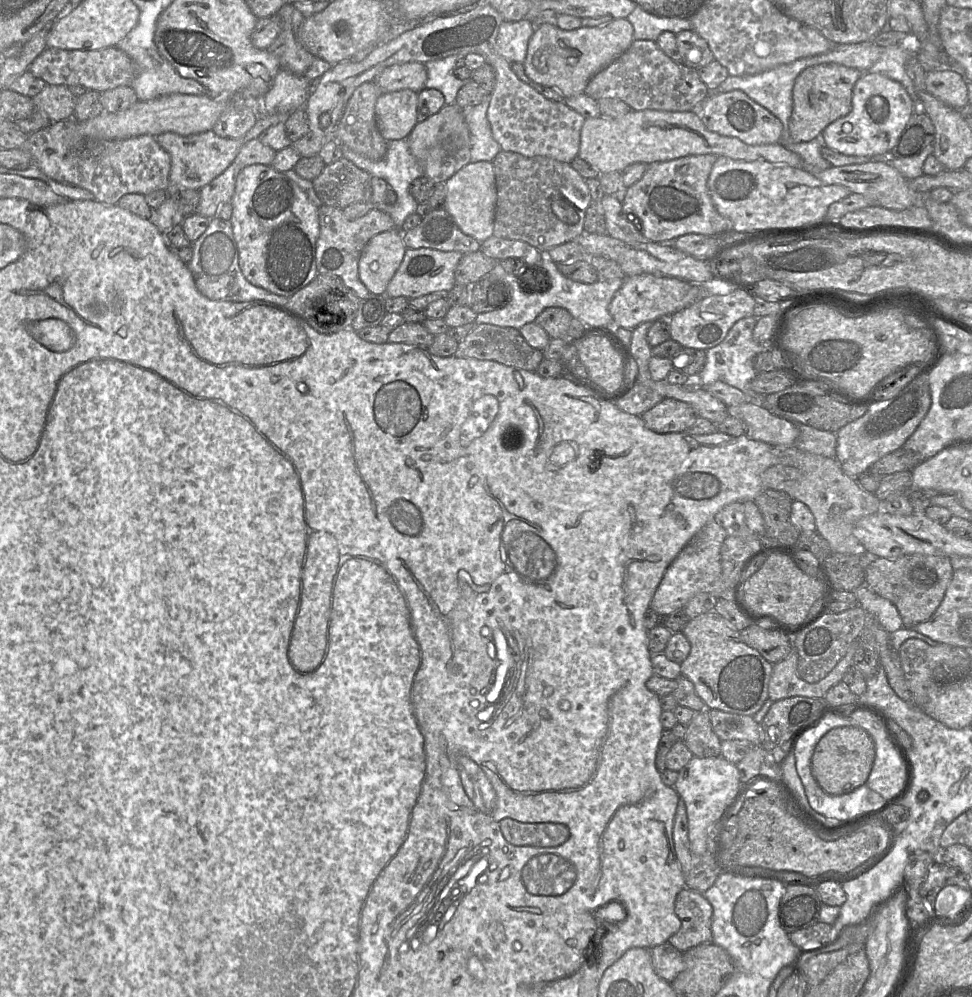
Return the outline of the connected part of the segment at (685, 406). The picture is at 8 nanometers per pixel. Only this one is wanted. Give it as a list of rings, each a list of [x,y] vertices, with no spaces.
[[[663,398],[641,417],[646,427],[656,433],[676,433],[689,428],[698,416],[688,403]]]

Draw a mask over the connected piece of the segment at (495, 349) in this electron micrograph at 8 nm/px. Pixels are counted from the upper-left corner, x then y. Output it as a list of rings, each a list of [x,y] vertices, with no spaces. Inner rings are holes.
[[[478,324],[458,343],[456,357],[491,360],[513,368],[535,371],[543,352],[531,347],[513,327]]]

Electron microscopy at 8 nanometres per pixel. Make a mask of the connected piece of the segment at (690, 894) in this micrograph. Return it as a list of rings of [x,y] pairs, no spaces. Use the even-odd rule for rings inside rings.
[[[685,887],[676,897],[675,913],[681,927],[668,943],[686,952],[702,943],[712,942],[713,907],[704,894]]]

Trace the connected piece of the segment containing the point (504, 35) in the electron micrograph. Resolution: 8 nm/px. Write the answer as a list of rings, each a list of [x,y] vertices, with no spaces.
[[[528,19],[516,22],[503,20],[496,39],[497,52],[510,63],[524,63],[528,43],[533,35],[535,26]]]

